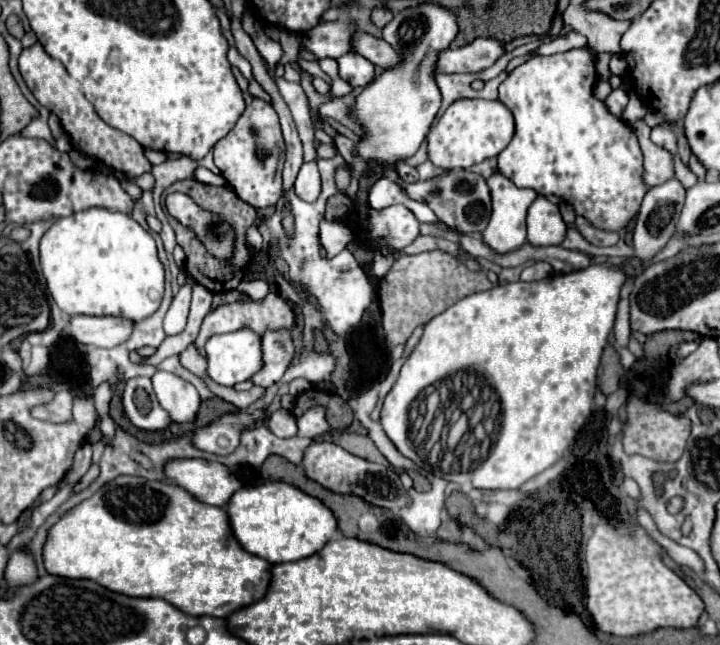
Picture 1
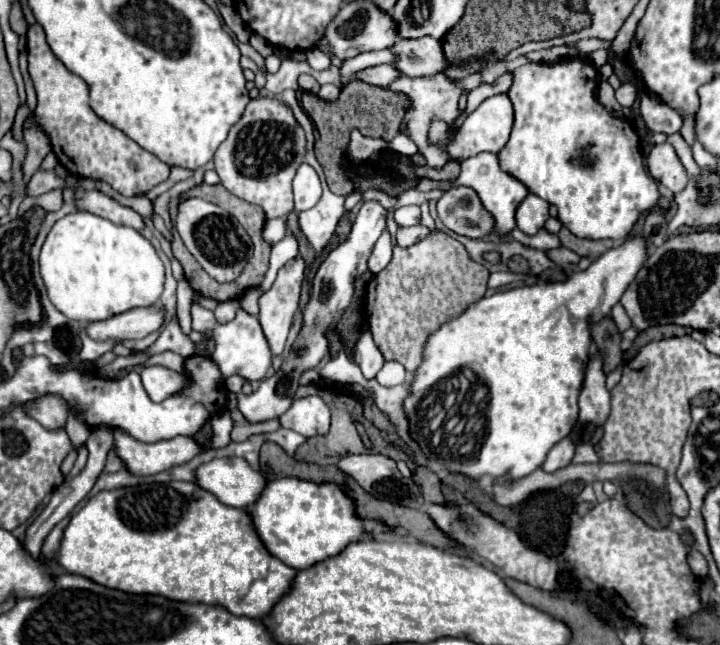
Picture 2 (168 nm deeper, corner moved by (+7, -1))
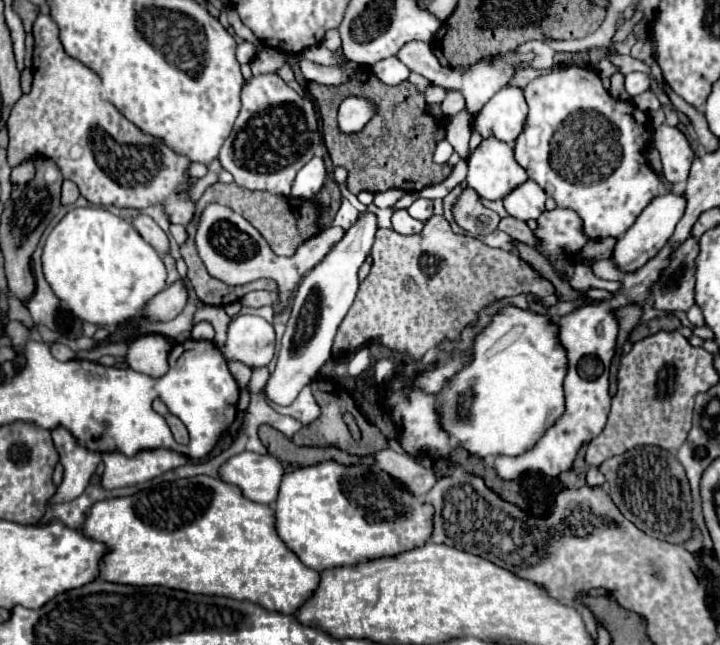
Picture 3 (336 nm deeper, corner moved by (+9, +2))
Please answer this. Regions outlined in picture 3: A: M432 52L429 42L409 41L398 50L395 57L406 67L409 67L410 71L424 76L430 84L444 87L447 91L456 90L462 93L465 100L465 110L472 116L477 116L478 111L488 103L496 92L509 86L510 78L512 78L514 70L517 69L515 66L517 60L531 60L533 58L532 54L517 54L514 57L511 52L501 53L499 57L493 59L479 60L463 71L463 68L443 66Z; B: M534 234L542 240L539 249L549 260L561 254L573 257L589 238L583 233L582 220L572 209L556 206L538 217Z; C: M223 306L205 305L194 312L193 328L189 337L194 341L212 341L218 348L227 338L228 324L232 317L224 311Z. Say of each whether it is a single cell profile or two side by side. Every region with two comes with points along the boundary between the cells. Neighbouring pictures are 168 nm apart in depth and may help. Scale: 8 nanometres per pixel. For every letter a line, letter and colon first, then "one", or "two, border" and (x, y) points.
A: one
B: one
C: two, border (193, 326), (200, 321), (206, 321), (213, 328), (213, 341)

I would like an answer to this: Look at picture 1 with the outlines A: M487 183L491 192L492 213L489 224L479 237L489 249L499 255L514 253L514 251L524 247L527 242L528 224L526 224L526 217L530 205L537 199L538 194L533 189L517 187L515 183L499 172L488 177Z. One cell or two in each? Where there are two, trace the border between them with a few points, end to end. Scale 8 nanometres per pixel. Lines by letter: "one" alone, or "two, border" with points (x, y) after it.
A: one

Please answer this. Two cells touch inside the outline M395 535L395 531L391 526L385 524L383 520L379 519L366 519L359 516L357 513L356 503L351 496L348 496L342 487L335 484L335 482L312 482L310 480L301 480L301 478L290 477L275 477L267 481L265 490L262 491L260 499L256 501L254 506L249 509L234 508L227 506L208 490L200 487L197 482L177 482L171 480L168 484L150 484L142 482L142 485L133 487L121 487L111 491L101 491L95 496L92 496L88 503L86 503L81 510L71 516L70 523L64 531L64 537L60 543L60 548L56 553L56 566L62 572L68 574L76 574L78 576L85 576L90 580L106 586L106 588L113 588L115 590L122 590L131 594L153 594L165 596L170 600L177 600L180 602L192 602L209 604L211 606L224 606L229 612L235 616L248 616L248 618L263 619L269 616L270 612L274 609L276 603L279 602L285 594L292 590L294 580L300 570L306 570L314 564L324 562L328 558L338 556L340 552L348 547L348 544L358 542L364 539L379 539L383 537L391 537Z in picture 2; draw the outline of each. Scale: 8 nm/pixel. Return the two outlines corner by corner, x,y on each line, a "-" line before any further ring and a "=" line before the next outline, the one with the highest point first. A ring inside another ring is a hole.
290,475
270,478
260,499
248,511
270,554
297,571
338,556
353,542
395,535
383,520
359,516
354,499
335,482
317,483
=
171,480
168,484
150,484
142,482
142,485
133,487
121,487
119,489
113,489
111,491
101,491
95,496
92,496
88,503
86,503
81,510
71,516
70,523
64,531
64,537
60,543
60,548
56,553
56,566
59,567
62,572
68,574
76,574
78,576
85,576
90,580
106,586
106,588
113,588
115,590
122,590
131,594
153,594
165,596
170,600
177,600
180,602
192,602
209,604
211,606
224,606
229,612
232,612
235,616
248,616
248,618
263,619
269,616
270,612
274,609
276,603
279,602
285,594
288,594
292,590
292,585
298,574
295,568
290,568
287,564
284,564
282,560
279,560
270,551
266,549
266,545
260,539
258,531
250,516
250,511
243,508
234,508
227,506
212,494
208,490
200,487
197,482
177,482

